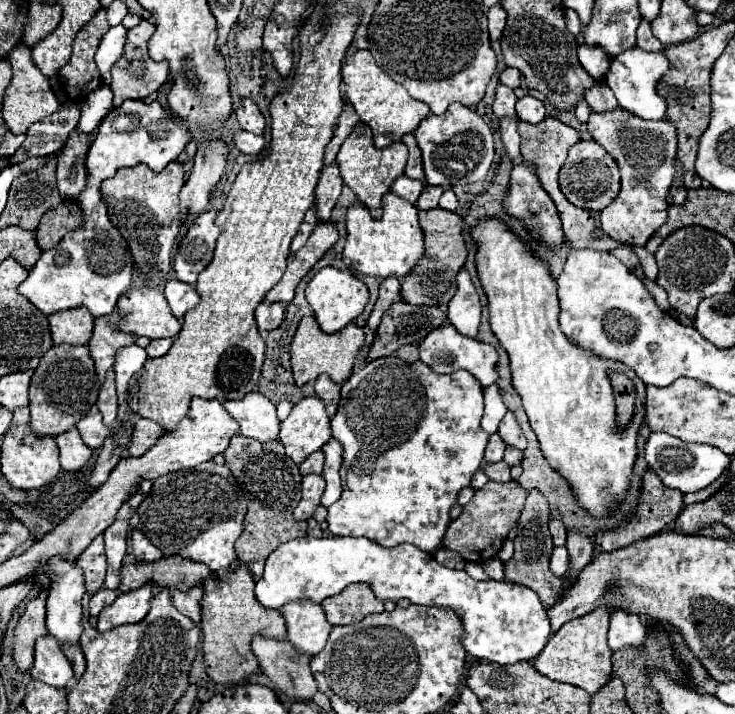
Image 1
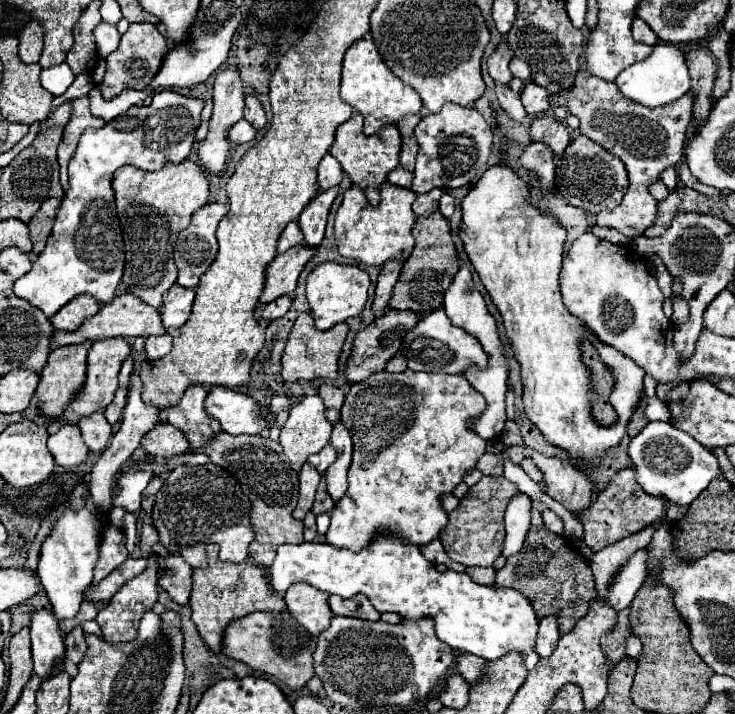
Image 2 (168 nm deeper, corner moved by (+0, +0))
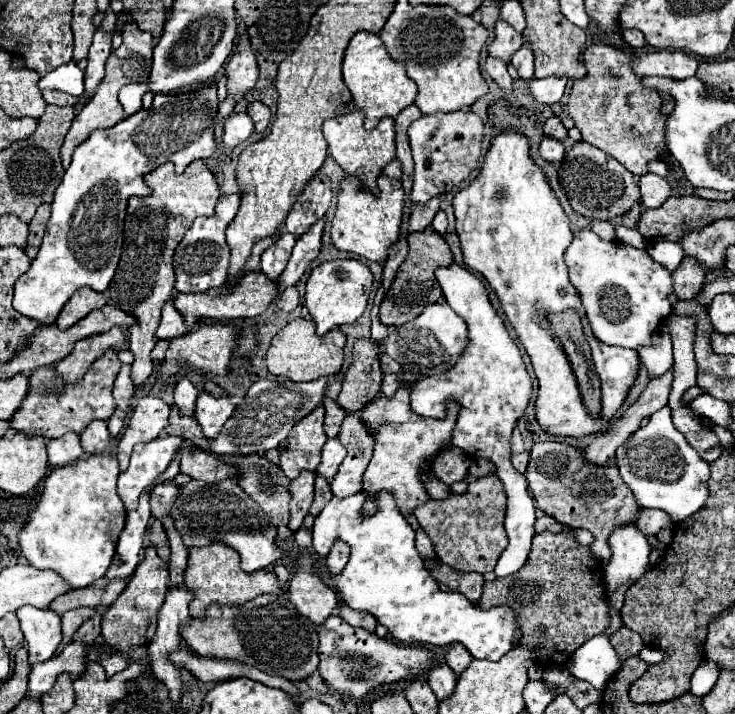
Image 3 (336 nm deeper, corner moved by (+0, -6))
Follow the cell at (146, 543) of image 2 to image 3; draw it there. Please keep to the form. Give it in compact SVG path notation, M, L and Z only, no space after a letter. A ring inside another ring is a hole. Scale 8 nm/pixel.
M158 520L152 524L152 530L150 530L150 544L156 548L158 556L160 556L164 562L168 562L168 558L170 558L170 546L168 546L166 532L164 532L164 528L162 528L162 524L160 524Z

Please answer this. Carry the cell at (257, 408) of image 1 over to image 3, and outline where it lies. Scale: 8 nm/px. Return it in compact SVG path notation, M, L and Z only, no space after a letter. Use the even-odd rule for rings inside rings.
M202 392L202 394L198 396L198 400L196 400L194 418L196 418L196 422L202 426L204 436L212 440L212 438L216 438L216 436L222 432L226 420L228 420L228 418L232 416L232 412L234 412L234 408L236 408L236 406L234 406L226 396L216 398L216 396L212 396L212 394Z

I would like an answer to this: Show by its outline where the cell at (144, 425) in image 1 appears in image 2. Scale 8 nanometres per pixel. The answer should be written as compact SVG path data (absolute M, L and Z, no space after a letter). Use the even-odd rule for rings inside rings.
M168 422L144 434L144 438L140 440L140 446L148 456L160 456L166 460L190 452L190 442L186 442L186 436Z

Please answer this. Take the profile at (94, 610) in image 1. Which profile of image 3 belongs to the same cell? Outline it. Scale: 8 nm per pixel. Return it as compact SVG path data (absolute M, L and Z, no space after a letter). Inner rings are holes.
M78 608L78 610L64 612L62 614L62 642L60 642L60 648L70 644L72 642L72 634L78 630L78 626L82 626L94 614L96 614L96 608Z

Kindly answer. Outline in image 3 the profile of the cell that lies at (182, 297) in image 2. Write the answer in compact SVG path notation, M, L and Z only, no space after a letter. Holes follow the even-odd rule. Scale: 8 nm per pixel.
M166 302L164 308L162 308L162 322L158 326L156 338L170 340L170 338L182 336L184 332L186 332L186 326L184 326L182 314L174 308L174 302Z

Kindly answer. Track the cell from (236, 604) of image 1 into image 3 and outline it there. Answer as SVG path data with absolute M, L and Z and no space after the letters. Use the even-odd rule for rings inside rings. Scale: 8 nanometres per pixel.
M210 544L206 548L190 548L188 556L188 568L184 572L184 584L192 594L190 602L190 616L204 618L206 608L210 604L220 606L244 606L246 602L254 600L262 594L282 594L282 588L278 586L278 578L274 572L268 570L256 570L256 572L242 572L238 552L232 552L232 548L226 548L226 544Z

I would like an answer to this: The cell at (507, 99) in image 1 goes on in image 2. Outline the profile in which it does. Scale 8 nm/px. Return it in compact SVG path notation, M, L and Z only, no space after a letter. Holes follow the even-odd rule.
M502 40L496 50L488 58L488 72L494 80L500 80L502 84L508 84L512 80L512 74L508 70L508 64L512 60L512 50L506 46L506 40Z

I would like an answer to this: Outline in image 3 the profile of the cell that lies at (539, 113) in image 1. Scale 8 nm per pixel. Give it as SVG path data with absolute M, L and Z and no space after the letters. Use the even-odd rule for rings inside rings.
M550 76L544 80L532 78L528 86L530 96L540 104L556 104L562 98L564 88L566 88L566 78L558 78L558 76Z

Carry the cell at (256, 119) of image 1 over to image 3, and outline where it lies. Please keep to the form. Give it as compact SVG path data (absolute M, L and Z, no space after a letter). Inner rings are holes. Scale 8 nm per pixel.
M250 102L248 104L248 116L252 118L254 126L256 126L256 132L264 132L268 122L270 122L270 110L266 104L262 102Z

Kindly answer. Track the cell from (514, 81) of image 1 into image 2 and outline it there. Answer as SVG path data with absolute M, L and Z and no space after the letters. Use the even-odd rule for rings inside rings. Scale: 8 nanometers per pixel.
M512 58L512 62L510 62L510 70L512 70L514 76L522 78L524 82L530 80L530 66L528 66L522 58Z

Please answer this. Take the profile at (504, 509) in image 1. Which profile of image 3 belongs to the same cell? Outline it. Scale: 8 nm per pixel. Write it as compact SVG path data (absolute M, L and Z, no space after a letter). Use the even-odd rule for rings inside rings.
M498 476L476 478L468 484L466 494L450 494L448 500L430 500L416 508L414 516L424 532L430 536L436 556L446 566L458 572L492 572L498 556L508 544L504 530L504 512L506 512L506 492Z

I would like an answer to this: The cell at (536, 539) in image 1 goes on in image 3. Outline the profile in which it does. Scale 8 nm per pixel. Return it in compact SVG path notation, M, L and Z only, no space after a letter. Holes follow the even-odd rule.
M572 532L536 534L526 564L516 574L486 582L478 604L480 608L492 608L496 604L514 608L522 634L538 638L538 662L544 664L544 668L564 666L578 646L604 632L608 624L608 604L602 592L602 564L590 556L588 546L580 546L574 540Z

